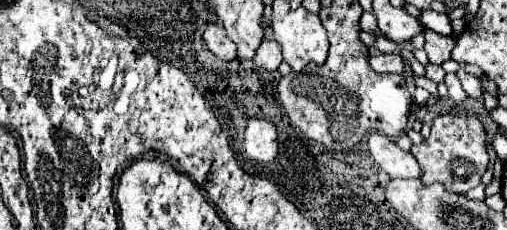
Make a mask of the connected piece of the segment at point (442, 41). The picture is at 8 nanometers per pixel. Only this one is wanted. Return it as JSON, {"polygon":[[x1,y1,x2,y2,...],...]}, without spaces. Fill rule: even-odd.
{"polygon":[[425,30,425,52,429,56,429,62,443,64,451,58,451,50,455,46,455,40,451,36,441,36,433,30]]}

